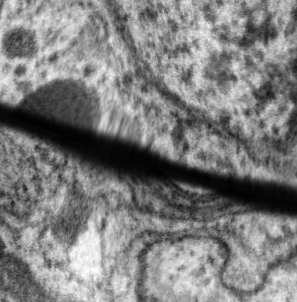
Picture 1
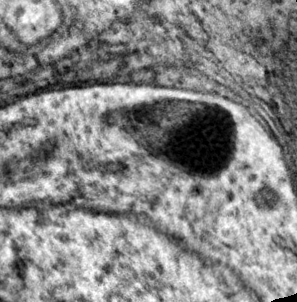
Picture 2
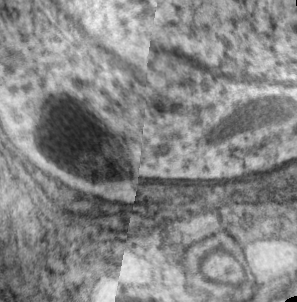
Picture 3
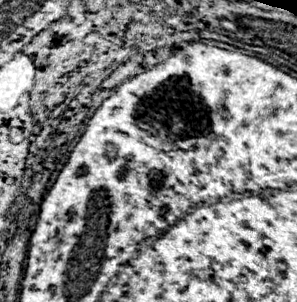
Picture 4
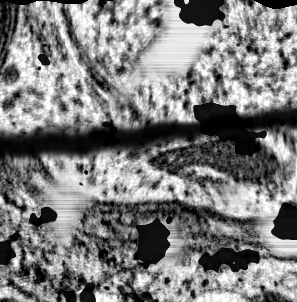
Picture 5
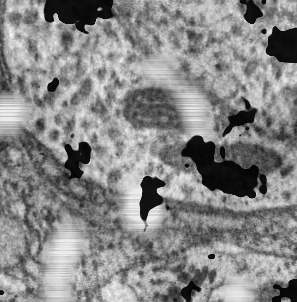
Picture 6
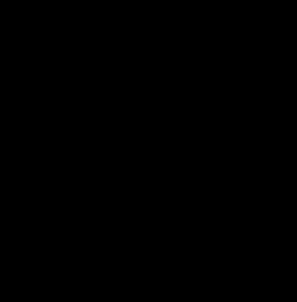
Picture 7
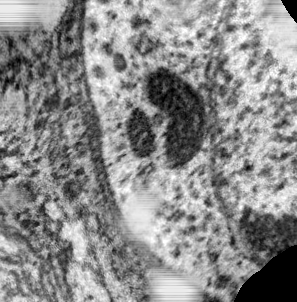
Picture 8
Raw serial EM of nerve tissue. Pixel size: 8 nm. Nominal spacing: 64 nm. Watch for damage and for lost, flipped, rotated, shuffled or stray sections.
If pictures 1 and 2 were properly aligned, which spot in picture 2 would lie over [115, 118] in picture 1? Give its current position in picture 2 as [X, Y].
[148, 174]

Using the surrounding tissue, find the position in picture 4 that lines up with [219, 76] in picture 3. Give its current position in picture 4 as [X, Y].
[146, 243]

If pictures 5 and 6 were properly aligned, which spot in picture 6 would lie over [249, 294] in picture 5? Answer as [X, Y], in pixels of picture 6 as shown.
[260, 284]

